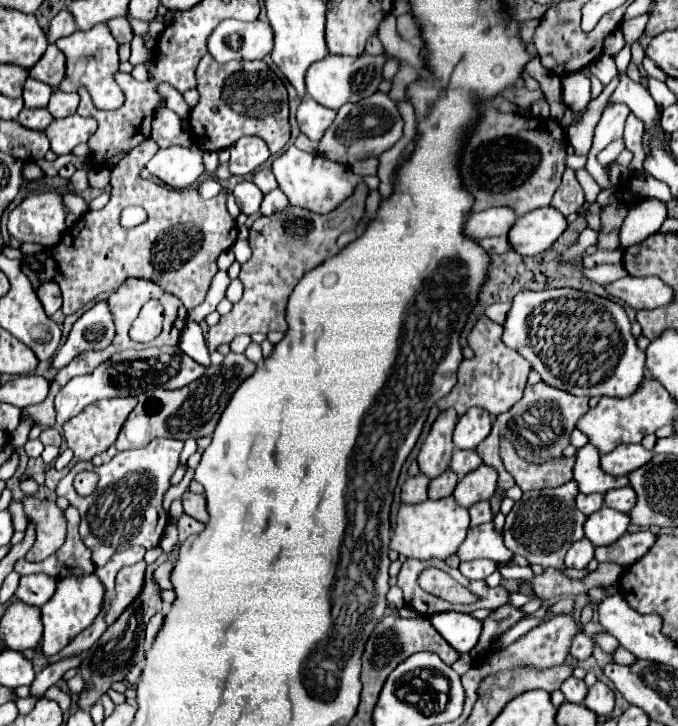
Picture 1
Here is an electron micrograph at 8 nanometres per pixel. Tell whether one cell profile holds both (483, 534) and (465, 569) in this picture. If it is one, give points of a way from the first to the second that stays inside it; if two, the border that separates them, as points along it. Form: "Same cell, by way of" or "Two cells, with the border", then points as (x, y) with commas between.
Two cells, with the border (461, 562), (473, 561), (476, 559), (491, 559), (493, 562), (499, 564)

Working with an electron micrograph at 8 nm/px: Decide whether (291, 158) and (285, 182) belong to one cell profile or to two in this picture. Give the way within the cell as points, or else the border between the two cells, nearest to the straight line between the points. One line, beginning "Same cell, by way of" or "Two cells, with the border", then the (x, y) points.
Same cell, by way of (283, 170)

